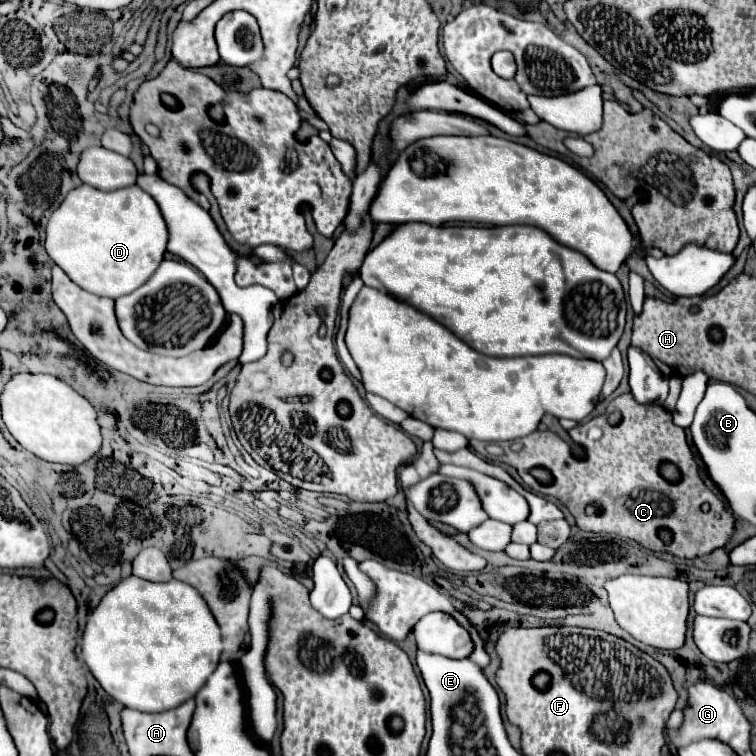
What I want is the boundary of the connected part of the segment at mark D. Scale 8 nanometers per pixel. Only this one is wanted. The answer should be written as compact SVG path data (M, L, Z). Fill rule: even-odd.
M79 185L51 213L45 233L45 251L55 265L81 289L111 299L141 287L159 267L167 245L163 215L153 197L137 185L107 193Z

